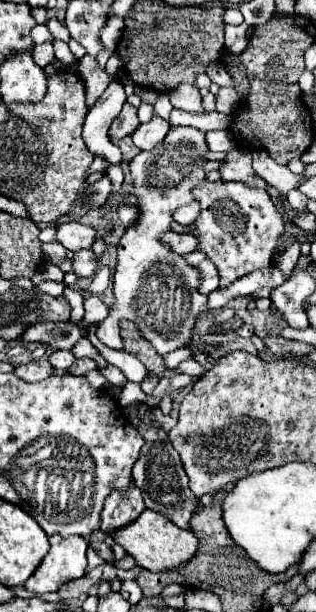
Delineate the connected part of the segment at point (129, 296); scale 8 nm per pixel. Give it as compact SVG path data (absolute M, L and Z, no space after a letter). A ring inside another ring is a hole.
M172 127L160 147L138 153L130 163L134 191L140 197L140 217L136 227L128 229L120 239L114 273L116 305L96 329L96 337L110 349L116 349L114 341L118 337L120 319L130 319L142 331L142 337L148 339L160 355L166 355L190 339L196 317L206 311L208 297L200 295L196 289L200 275L182 255L170 251L168 245L160 241L160 235L166 233L174 221L172 211L192 203L192 187L206 181L206 171L202 169L206 161L202 159L204 153L208 153L204 131L194 127ZM150 181L168 181L168 185L142 185Z

